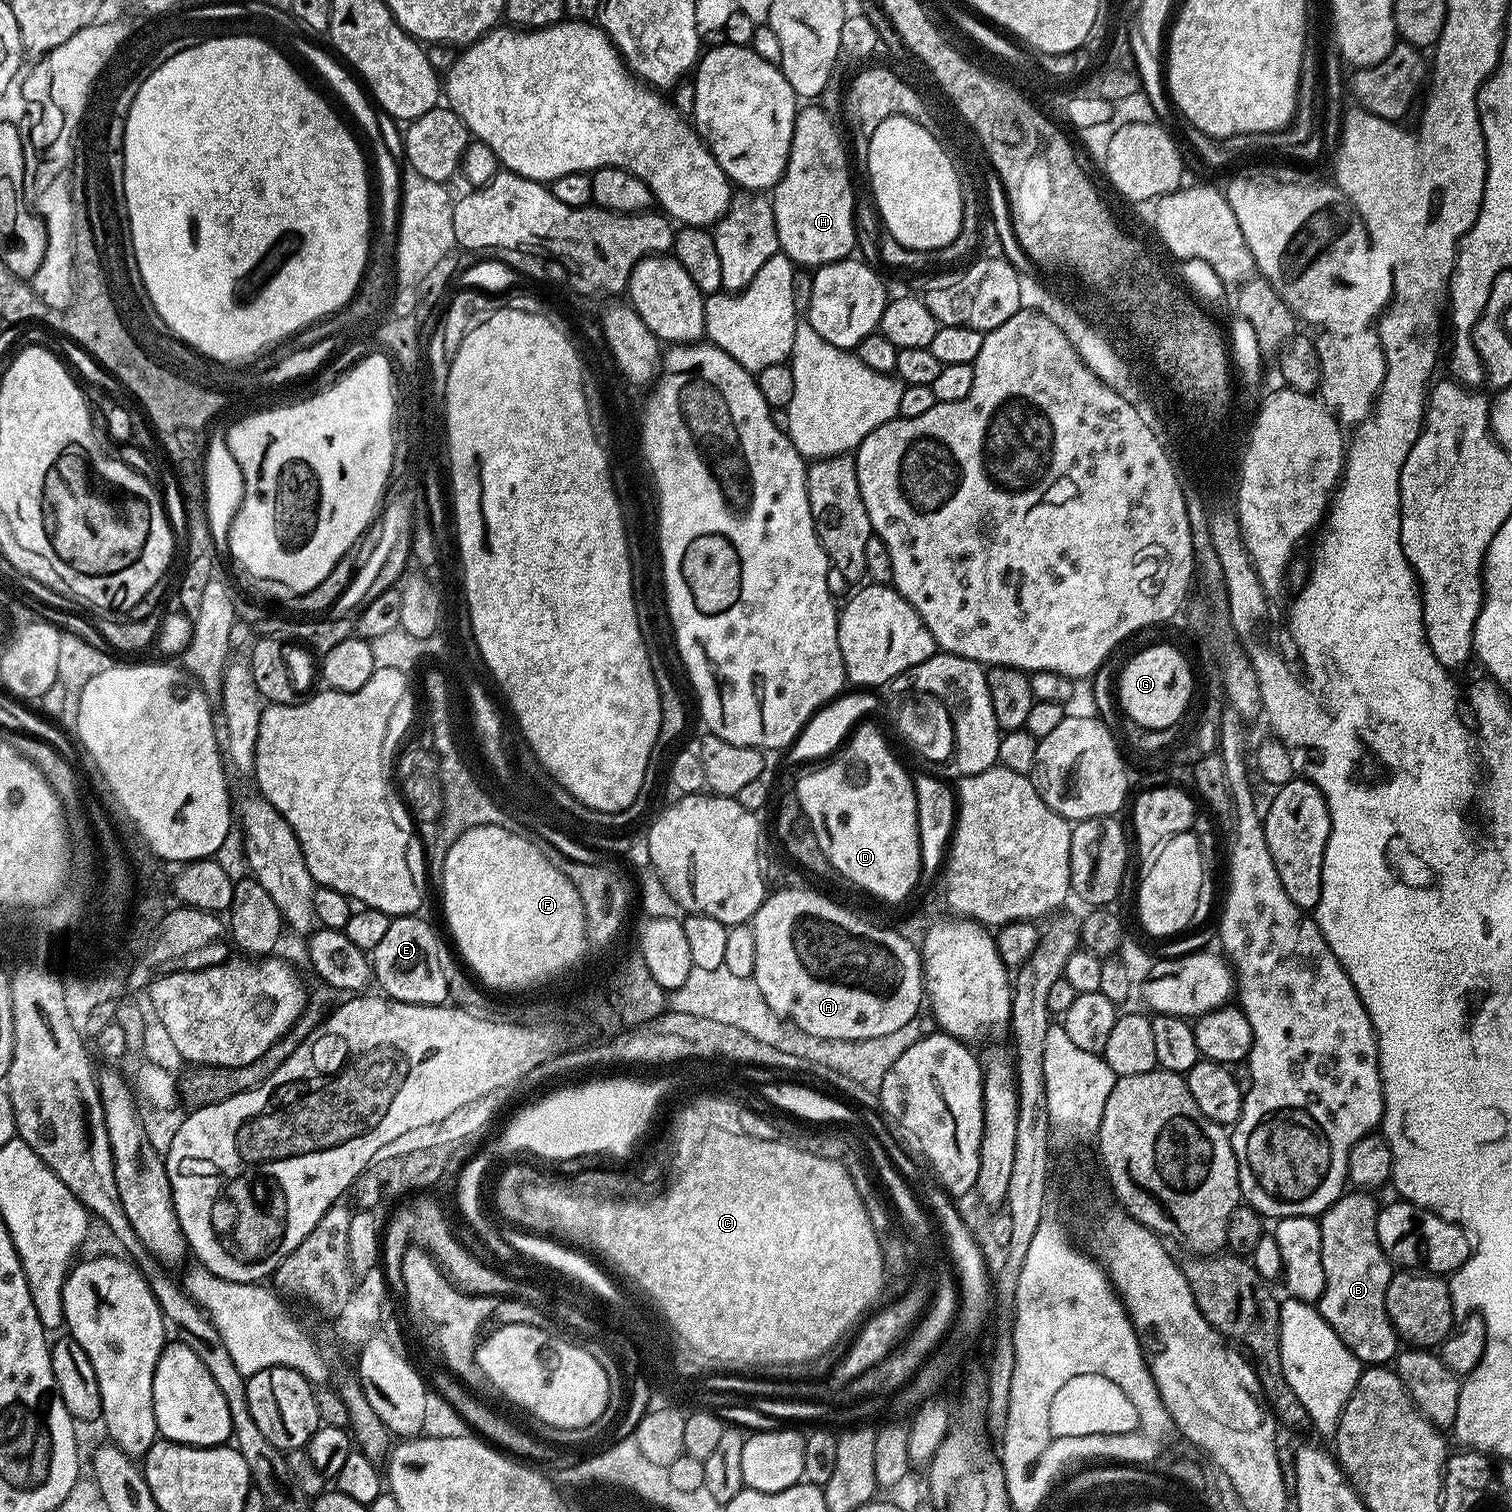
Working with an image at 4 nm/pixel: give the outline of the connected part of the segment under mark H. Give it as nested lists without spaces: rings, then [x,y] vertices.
[[[820,106],[801,107],[796,113],[792,145],[784,176],[771,193],[772,213],[780,239],[780,252],[792,260],[793,265],[804,270],[815,270],[835,260],[847,260],[858,244],[858,227],[852,215],[856,212],[856,200],[852,197],[852,176],[848,173],[848,152],[844,140],[836,129],[832,116]]]

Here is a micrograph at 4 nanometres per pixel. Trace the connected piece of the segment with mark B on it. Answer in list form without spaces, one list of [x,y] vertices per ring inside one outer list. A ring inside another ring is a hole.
[[[1352,1190],[1335,1200],[1319,1217],[1322,1234],[1324,1292],[1318,1301],[1320,1316],[1364,1366],[1395,1361],[1398,1333],[1386,1314],[1386,1286],[1394,1268],[1379,1245],[1375,1195]]]

